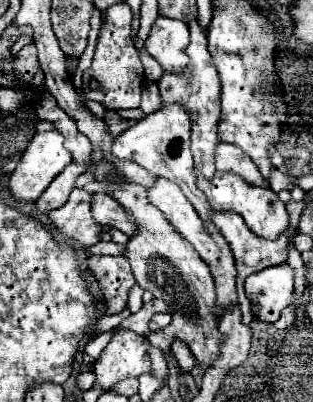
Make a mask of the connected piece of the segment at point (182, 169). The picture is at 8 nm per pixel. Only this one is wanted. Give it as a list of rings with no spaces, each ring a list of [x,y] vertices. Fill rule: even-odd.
[[[171,104],[171,106],[163,106],[161,110],[145,116],[133,128],[121,132],[113,142],[113,156],[133,160],[133,162],[141,164],[143,168],[147,168],[151,174],[179,184],[179,188],[183,190],[187,200],[193,204],[193,208],[197,210],[201,220],[211,222],[211,212],[215,212],[215,210],[207,202],[205,194],[201,194],[201,190],[195,186],[193,158],[191,158],[189,144],[191,144],[189,110],[185,104]]]

